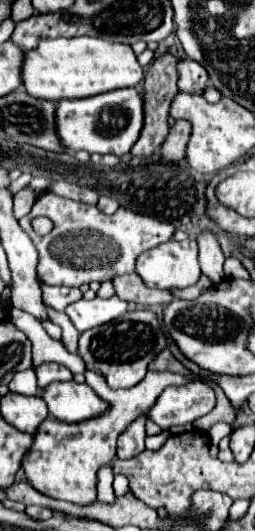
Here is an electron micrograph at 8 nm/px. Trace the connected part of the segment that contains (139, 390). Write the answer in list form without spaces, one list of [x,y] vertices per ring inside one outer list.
[[[86,371],[86,383],[94,389],[96,395],[102,395],[102,399],[110,403],[110,411],[104,411],[102,415],[98,415],[98,419],[86,419],[72,425],[58,419],[44,419],[34,433],[26,459],[22,459],[22,469],[28,483],[40,493],[54,499],[70,501],[76,505],[92,503],[96,499],[96,471],[116,457],[118,435],[128,427],[130,421],[134,421],[138,415],[144,415],[168,385],[186,385],[190,381],[194,379],[170,371],[148,371],[138,385],[114,391],[106,385],[102,375]]]

